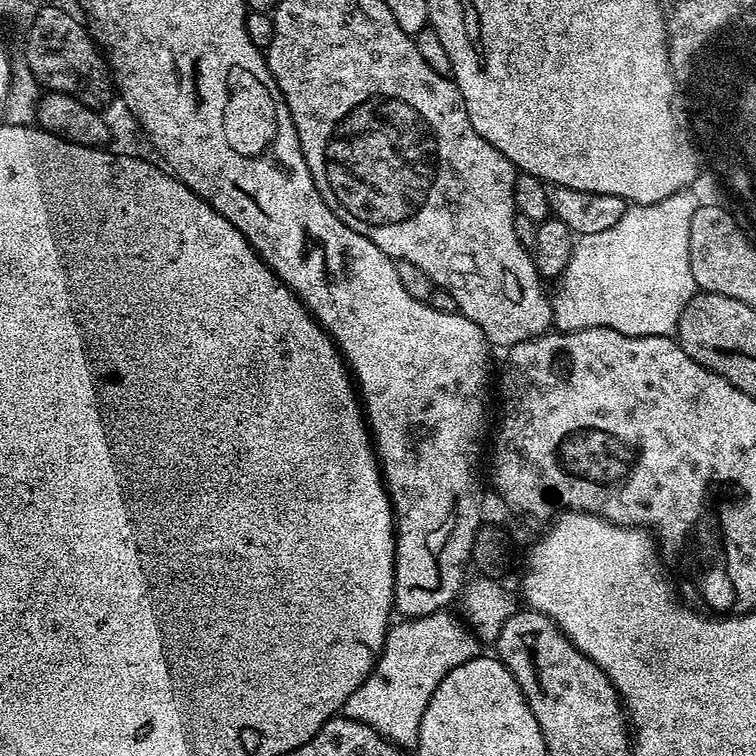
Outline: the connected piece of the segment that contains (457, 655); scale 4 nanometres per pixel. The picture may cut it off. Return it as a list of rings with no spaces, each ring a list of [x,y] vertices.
[[[441,610],[401,619],[401,624],[393,623],[372,672],[366,682],[350,694],[342,709],[343,715],[370,725],[402,749],[415,749],[422,714],[426,714],[426,706],[430,706],[430,698],[434,690],[438,690],[438,682],[442,682],[454,666],[462,666],[462,662],[470,662],[482,652],[482,641],[475,631],[453,612]]]

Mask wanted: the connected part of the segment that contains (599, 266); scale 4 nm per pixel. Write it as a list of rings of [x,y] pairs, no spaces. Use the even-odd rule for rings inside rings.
[[[692,190],[676,192],[670,198],[662,198],[662,202],[653,204],[633,204],[625,207],[622,218],[610,226],[610,230],[602,230],[602,234],[590,234],[581,236],[575,241],[572,249],[572,257],[562,274],[564,289],[560,292],[560,297],[552,300],[552,323],[559,331],[574,332],[577,328],[609,328],[618,330],[627,336],[672,336],[676,330],[676,324],[680,320],[682,310],[686,302],[695,296],[698,289],[694,282],[694,274],[690,274],[690,218],[694,218],[694,210],[698,206],[698,199]]]

